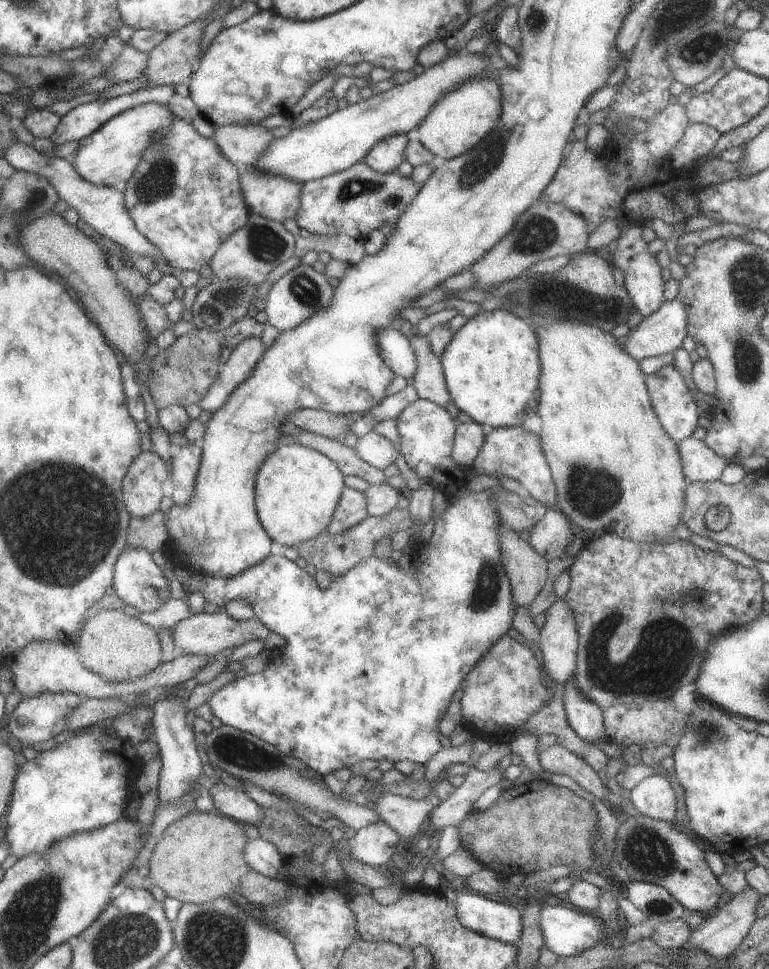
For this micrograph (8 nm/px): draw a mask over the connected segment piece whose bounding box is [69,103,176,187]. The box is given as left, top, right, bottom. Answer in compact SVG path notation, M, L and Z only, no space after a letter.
M147 103L110 118L93 134L79 141L69 162L83 180L95 186L122 187L134 173L141 155L158 132L165 132L176 117L166 105Z

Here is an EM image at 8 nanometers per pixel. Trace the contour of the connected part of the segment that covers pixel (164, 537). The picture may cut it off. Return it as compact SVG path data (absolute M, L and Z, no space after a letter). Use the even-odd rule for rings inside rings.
M159 509L143 518L132 517L127 529L127 547L139 547L151 554L164 549L169 540L163 521L165 514Z

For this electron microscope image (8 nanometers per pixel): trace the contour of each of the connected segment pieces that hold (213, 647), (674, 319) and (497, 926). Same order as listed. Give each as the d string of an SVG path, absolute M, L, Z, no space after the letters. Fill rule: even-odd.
M225 613L221 614L196 614L180 620L170 629L172 644L174 645L175 655L193 655L210 657L226 648L240 647L252 639L263 638L270 633L264 624L261 624L256 618L250 621L237 622Z
M677 294L675 298L665 301L653 314L644 318L635 329L630 330L629 334L618 342L633 358L638 361L644 360L644 358L648 360L649 357L666 355L680 348L687 336L686 324L688 324L687 304L681 301Z
M475 891L454 892L455 912L463 928L474 933L514 944L522 935L520 906L510 902L494 902Z

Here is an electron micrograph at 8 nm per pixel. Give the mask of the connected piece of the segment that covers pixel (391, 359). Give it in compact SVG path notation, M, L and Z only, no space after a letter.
M381 327L375 332L383 362L391 372L404 378L413 377L417 366L406 332L393 327Z

